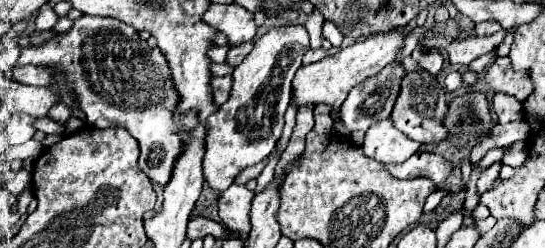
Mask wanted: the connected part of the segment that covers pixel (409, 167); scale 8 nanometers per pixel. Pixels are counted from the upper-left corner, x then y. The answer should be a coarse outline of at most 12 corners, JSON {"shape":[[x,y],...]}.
{"shape":[[416,153],[400,166],[394,178],[424,176],[442,184],[452,164],[434,153]]}

